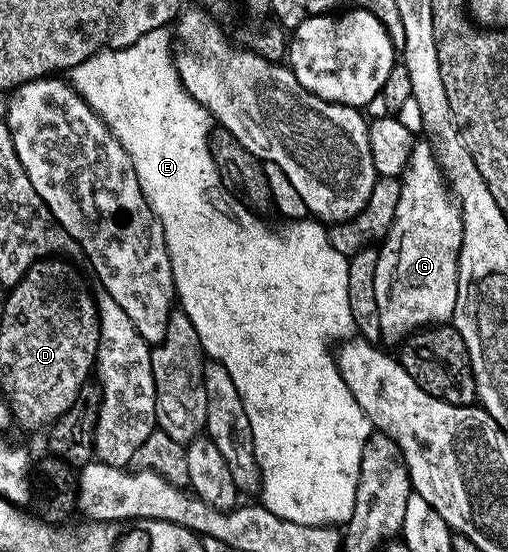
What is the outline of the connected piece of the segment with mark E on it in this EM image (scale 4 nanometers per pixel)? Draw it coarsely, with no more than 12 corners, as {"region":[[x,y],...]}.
{"region":[[168,28],[67,80],[127,151],[260,504],[344,526],[349,258],[213,162]]}

